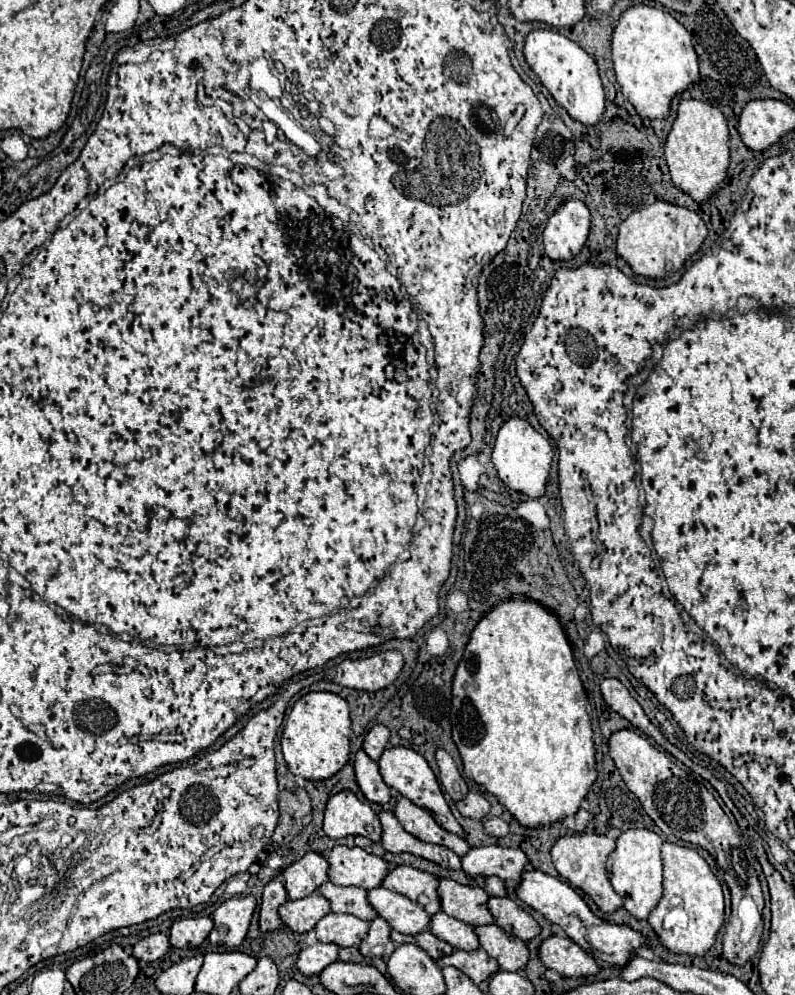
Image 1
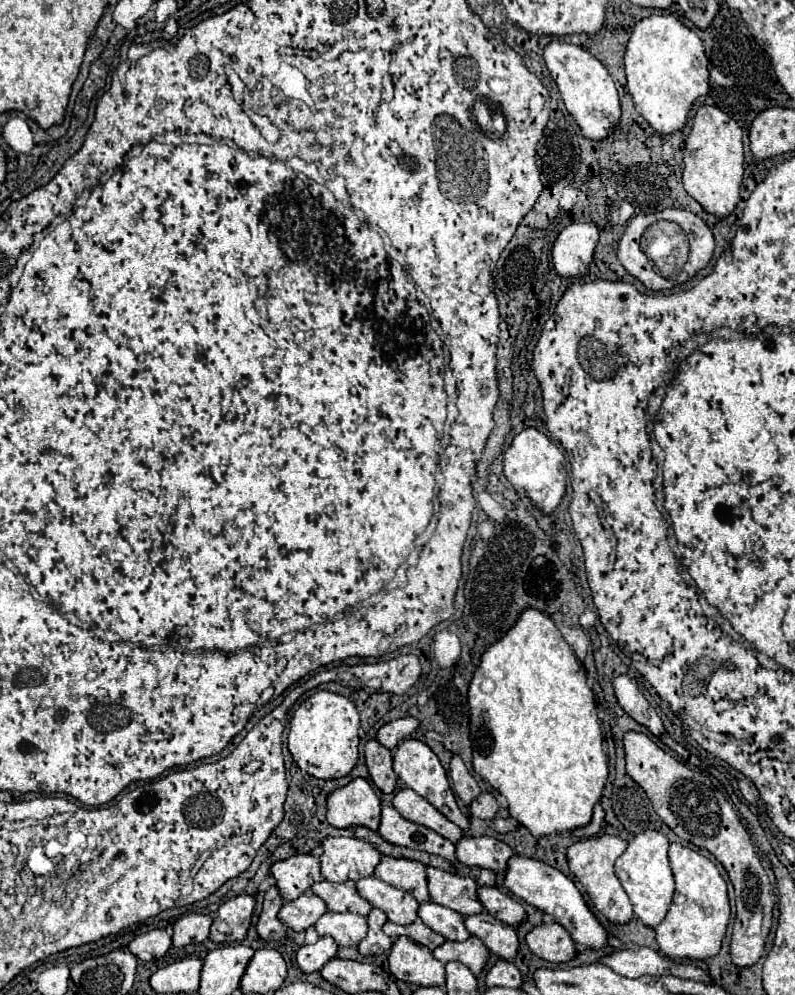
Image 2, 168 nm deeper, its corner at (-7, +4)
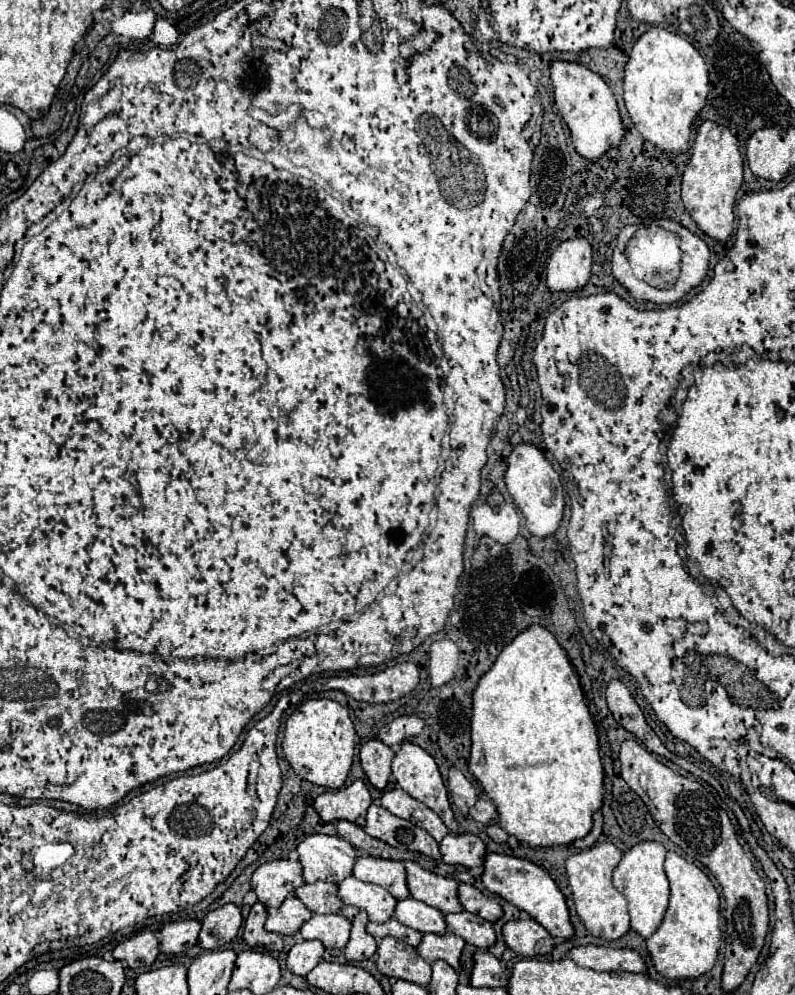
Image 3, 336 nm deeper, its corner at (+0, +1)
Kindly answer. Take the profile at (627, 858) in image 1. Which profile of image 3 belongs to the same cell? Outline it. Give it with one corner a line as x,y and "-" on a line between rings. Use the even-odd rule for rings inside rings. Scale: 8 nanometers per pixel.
644,841
634,845
630,851
626,851
622,861
614,869
614,887
628,901
632,929
644,939
648,939
660,927
664,913
668,909
670,889
668,889
668,877
664,873
664,855
666,855
666,847
662,843

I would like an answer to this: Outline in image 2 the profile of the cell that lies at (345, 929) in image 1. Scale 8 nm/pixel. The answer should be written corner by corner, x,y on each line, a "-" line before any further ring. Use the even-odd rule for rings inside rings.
325,912
315,928
319,936
331,936
339,946
357,946
367,934
367,918
353,912

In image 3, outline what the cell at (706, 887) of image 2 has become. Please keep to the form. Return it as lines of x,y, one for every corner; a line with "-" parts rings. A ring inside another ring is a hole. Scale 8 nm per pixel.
674,851
666,853
664,863
668,881
670,881
670,907
658,931
646,941
650,959
660,975
666,979
698,979
708,973
718,957
718,949
722,943
720,931
720,897
710,883
710,879
702,873
702,869

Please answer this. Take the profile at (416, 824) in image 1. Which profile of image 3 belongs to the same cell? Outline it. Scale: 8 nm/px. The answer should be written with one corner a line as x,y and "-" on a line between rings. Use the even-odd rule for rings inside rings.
388,789
382,795
380,805
384,809
388,809
390,813
394,813
396,817
402,817
402,819
426,829
436,841
442,841
442,837
448,833
446,825
432,809
428,809
424,803
420,803
418,799
414,799
412,795
408,795
402,789

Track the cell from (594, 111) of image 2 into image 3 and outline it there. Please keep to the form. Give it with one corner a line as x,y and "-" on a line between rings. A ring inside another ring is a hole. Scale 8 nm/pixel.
554,61
550,65
550,73
554,83
556,105
570,129
570,139
576,153
588,161
598,161
610,147
620,145
624,137
624,125
620,119
616,99
610,87
602,81
602,77
580,63
568,61

